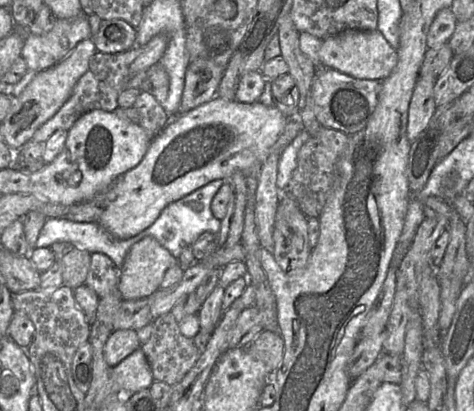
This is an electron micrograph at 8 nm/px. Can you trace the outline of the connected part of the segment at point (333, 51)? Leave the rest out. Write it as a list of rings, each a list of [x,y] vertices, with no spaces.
[[[346,30],[322,40],[319,58],[323,67],[333,68],[358,79],[380,80],[387,78],[398,62],[393,49],[379,30]]]

